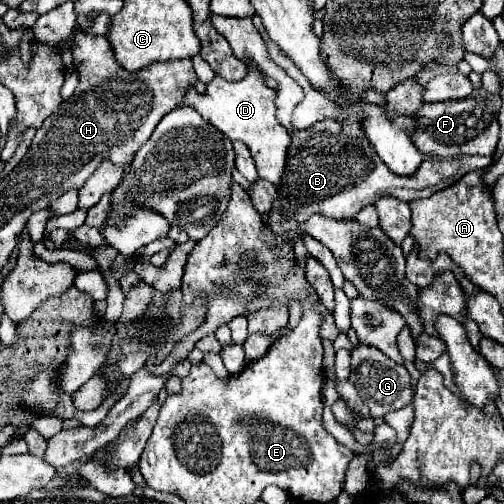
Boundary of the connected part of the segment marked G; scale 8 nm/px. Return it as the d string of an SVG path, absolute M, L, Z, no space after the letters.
M358 343L350 351L350 381L358 389L360 397L364 403L370 407L372 417L386 417L390 411L402 409L404 405L410 403L412 399L412 389L410 389L410 375L404 365L398 365L396 361L388 359L382 351Z

